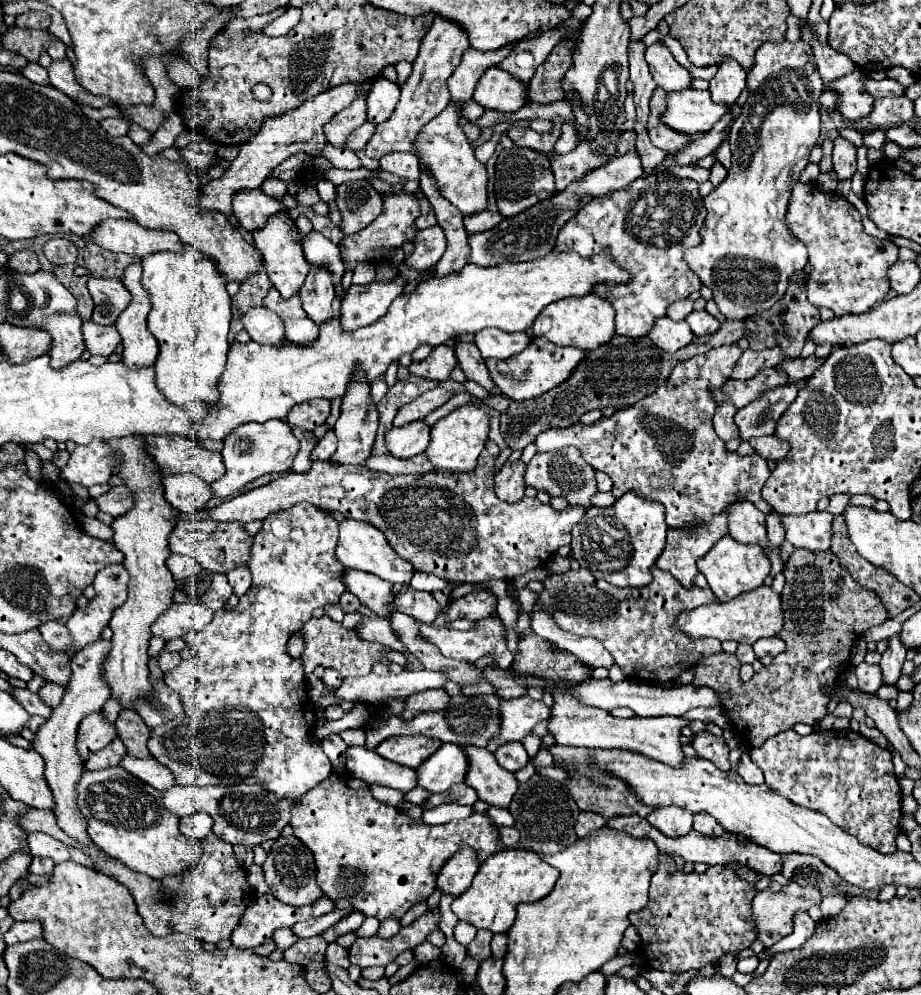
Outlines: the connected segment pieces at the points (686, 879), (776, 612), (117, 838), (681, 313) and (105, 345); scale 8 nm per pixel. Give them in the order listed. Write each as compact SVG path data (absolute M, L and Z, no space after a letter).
M665 858L651 878L649 904L645 906L645 910L629 916L631 926L637 930L641 938L641 944L637 948L641 960L645 962L647 968L681 974L689 970L701 970L707 964L717 964L717 960L723 954L737 956L741 950L749 948L757 940L755 920L751 916L751 900L755 894L757 894L755 884L739 878L735 870L729 866L709 866L703 874L697 872L687 874L675 868L675 862L671 862L671 858Z
M771 586L755 588L753 592L745 592L731 602L713 602L707 606L699 606L693 612L679 614L677 628L691 638L717 638L717 640L735 640L741 644L753 644L763 636L777 636L783 628L783 610L781 610L781 594Z
M121 766L83 772L77 792L79 810L87 818L91 840L127 868L161 880L163 876L181 876L199 862L203 854L201 844L179 832L179 818L163 808L163 794Z
M685 298L685 300L673 302L673 304L667 308L667 316L669 316L671 320L685 320L693 310L695 310L695 308L693 308L693 300Z
M93 320L83 322L83 340L85 340L87 352L91 352L93 356L99 354L105 358L113 354L113 350L121 344L121 336L115 326L99 326Z

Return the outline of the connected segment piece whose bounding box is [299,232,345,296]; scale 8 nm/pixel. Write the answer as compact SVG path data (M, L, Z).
M311 232L307 236L299 234L299 242L303 246L303 254L305 260L311 266L317 268L327 268L327 272L333 274L335 280L335 292L337 296L345 296L345 290L341 288L341 278L345 272L345 266L341 262L341 252L337 248L337 244L333 244L331 240L327 240L323 234L319 232Z

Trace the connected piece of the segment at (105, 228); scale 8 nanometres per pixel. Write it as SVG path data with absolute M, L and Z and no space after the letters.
M105 220L93 230L91 240L111 252L125 252L137 258L153 252L183 250L183 242L175 232L147 230L135 220Z

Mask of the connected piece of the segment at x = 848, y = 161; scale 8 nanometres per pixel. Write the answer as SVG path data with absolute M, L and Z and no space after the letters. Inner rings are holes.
M839 136L833 148L833 170L837 172L839 181L851 178L857 170L855 166L857 166L857 148L849 140ZM841 174L847 174L847 176L841 176Z

